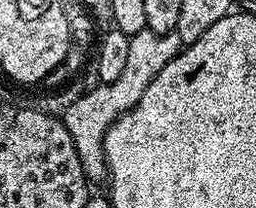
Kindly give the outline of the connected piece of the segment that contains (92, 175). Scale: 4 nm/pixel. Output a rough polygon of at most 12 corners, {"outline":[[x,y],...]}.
{"outline":[[178,34],[130,37],[114,82],[62,111],[89,181],[104,180],[110,126],[182,50]]}

